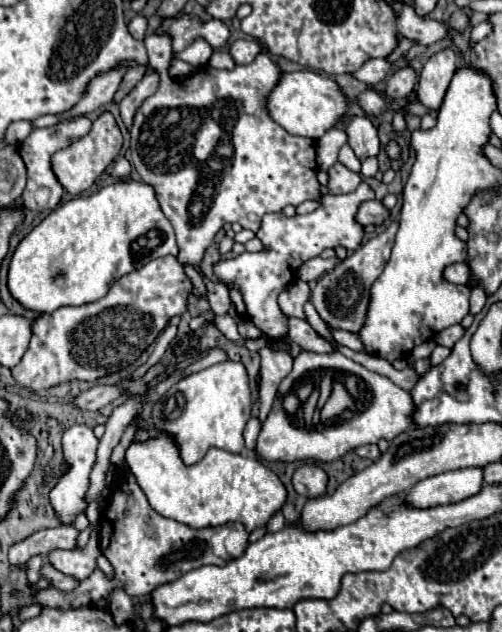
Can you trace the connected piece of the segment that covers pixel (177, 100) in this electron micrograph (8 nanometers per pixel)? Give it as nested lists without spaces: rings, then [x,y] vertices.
[[[145,37],[148,61],[159,73],[159,89],[139,109],[131,127],[133,165],[143,181],[153,185],[165,217],[177,233],[177,261],[191,265],[201,277],[201,259],[213,237],[225,223],[239,223],[243,229],[257,231],[265,213],[281,211],[285,205],[299,205],[307,199],[319,199],[315,141],[295,137],[273,121],[267,109],[271,91],[279,85],[283,67],[279,61],[261,53],[249,65],[237,65],[233,71],[203,67],[185,81],[173,81],[168,68],[173,56],[167,37]]]

